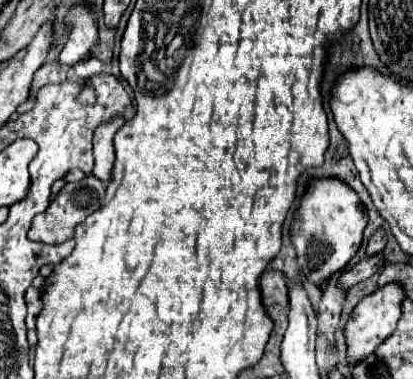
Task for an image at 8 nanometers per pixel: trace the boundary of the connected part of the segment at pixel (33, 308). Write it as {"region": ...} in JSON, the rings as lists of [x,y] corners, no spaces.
{"region":[[[30,287],[26,291],[26,307],[28,307],[28,315],[26,315],[26,327],[34,329],[34,319],[36,315],[42,311],[42,303],[40,303],[40,289]]]}

